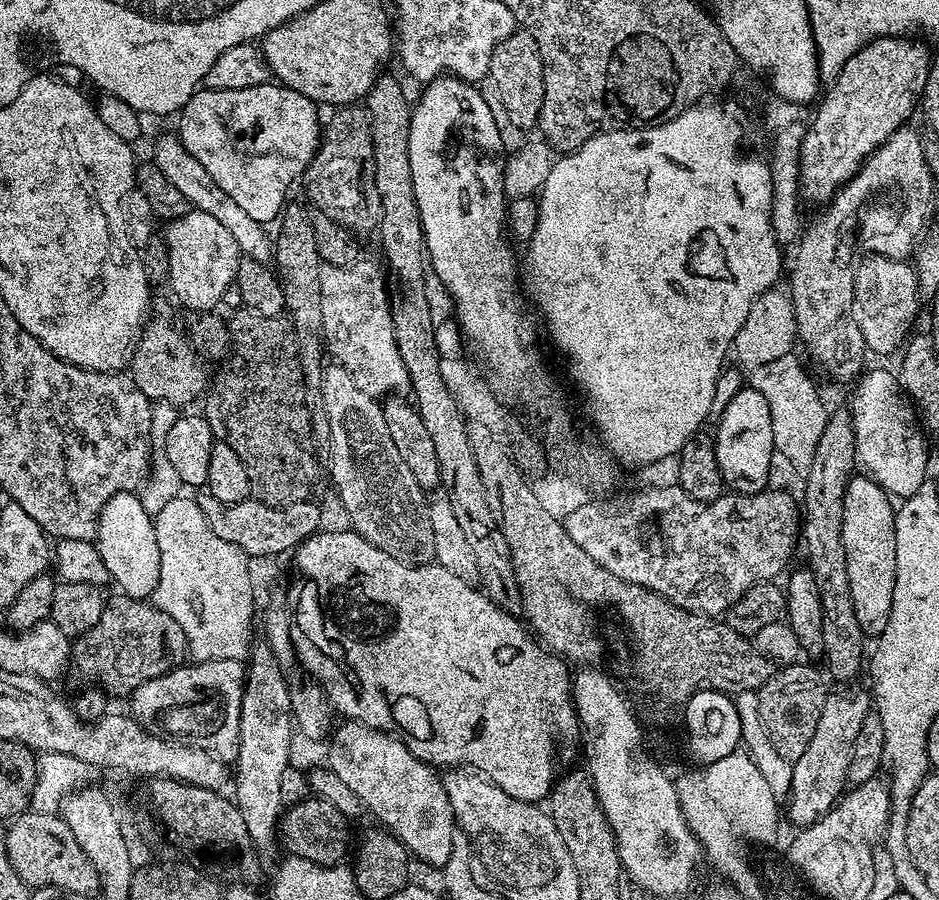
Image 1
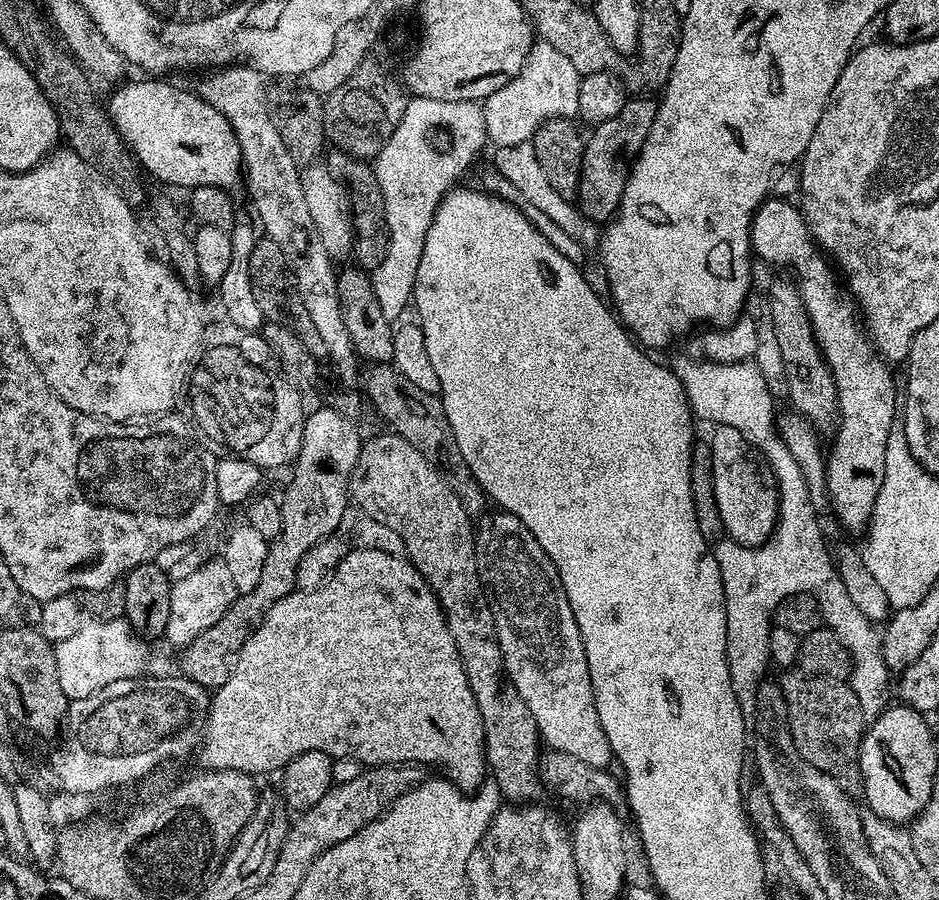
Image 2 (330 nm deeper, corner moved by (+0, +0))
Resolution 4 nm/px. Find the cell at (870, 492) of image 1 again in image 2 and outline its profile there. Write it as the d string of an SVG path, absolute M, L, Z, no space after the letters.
M769 198L761 204L752 219L752 251L759 259L761 256L766 263L773 264L776 268L789 268L792 271L791 279L798 285L801 300L813 326L813 334L816 336L821 354L828 363L837 388L840 429L836 432L832 453L830 451L827 453L825 470L825 482L832 502L834 520L837 520L848 532L861 531L860 533L863 533L869 527L875 500L878 498L879 490L882 489L883 471L886 470L887 436L890 435L898 420L898 394L896 398L896 380L888 369L891 367L873 348L861 317L858 315L857 305L842 291L841 281L833 265L826 259L825 253L820 251L816 241L812 239L812 232L808 228L808 223L804 221L803 211L797 205L795 208L790 201L775 200L775 198Z

